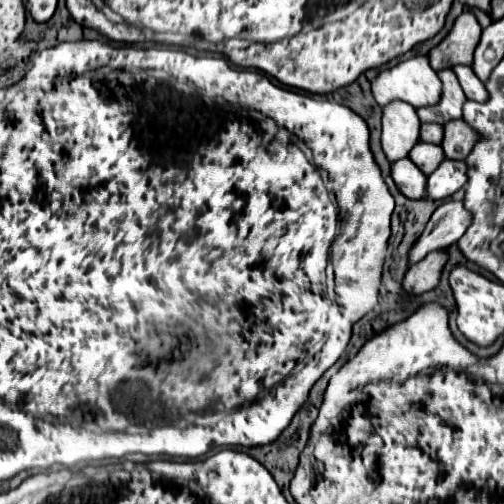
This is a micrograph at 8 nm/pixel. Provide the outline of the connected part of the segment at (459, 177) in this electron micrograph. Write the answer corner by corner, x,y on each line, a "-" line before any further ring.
443,160
435,172
427,176
425,188
427,188
427,198
429,200
445,200
451,194
455,194
459,188
465,186
467,174
465,174
465,162
459,160

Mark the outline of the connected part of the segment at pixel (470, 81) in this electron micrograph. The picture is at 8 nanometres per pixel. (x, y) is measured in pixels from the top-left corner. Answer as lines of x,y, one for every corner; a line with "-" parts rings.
455,66
453,72
455,72
455,76
469,100
477,100
477,102
487,100
487,90
485,90
483,82
473,74
471,66

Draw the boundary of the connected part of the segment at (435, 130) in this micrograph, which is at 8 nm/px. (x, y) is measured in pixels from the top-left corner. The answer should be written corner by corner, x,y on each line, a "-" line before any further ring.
421,124
421,140
431,142
431,144
441,144
443,138
443,128
439,124

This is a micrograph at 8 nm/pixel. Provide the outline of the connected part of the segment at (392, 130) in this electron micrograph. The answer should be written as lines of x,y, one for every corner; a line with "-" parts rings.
393,100
383,106
381,116
381,148
393,162
407,158
413,144
419,140
419,118
415,108
407,102

